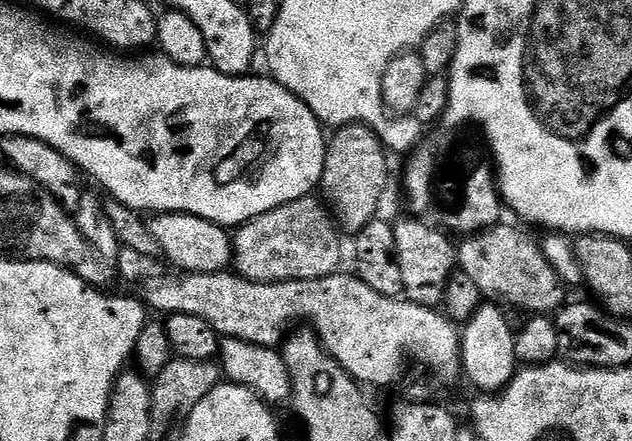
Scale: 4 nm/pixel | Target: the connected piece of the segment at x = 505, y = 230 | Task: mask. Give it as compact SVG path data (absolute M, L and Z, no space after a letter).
M502 222L497 224L493 228L488 228L485 232L476 232L473 236L466 236L464 239L460 241L456 245L457 250L457 262L460 268L460 271L463 271L467 274L468 277L475 282L475 285L479 286L479 290L481 291L482 297L486 301L496 302L501 306L508 306L511 308L516 308L525 314L553 314L556 313L557 309L561 307L562 304L566 303L567 296L565 296L565 291L567 291L566 285L559 278L559 274L554 268L551 266L549 262L547 262L547 258L543 254L543 250L541 249L540 243L535 239L532 240L531 237L528 236L527 233L524 232L526 229L524 227L516 228L513 224L508 224L508 222Z

